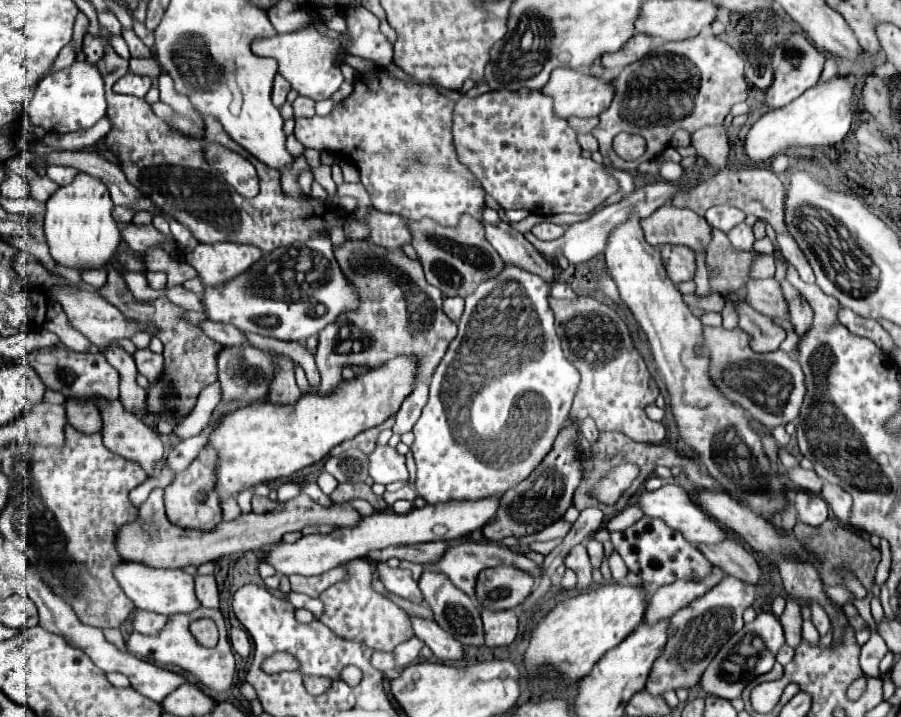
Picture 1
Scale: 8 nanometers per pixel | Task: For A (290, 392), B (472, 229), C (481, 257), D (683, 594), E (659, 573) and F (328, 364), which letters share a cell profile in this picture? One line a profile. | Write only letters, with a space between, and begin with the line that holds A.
A
B C
D
E
F

